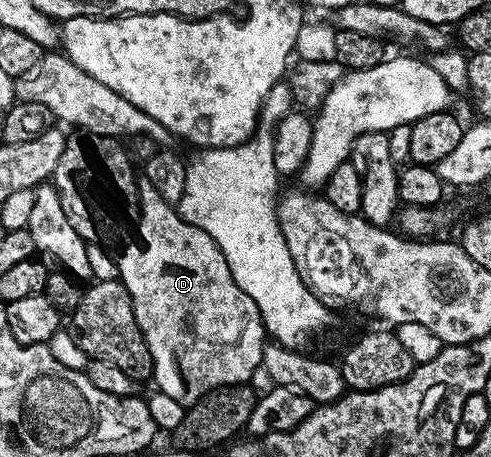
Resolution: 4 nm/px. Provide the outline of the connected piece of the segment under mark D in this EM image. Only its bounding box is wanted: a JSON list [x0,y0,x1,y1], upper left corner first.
[118,178,267,405]

